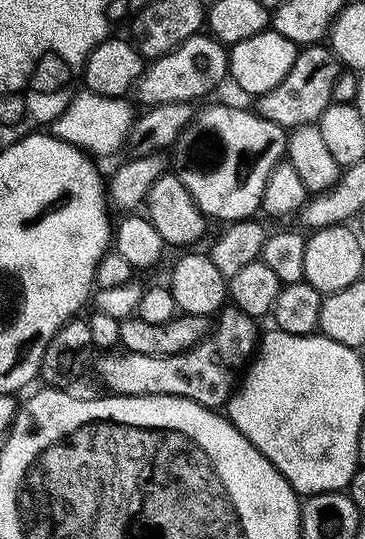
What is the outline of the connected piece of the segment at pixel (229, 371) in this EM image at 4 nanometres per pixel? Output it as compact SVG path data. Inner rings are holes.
M228 306L219 313L220 325L213 327L208 335L197 340L185 352L169 356L147 356L121 351L120 356L104 356L100 360L100 380L109 393L118 396L181 396L198 402L204 408L220 410L232 399L237 387L238 377L247 369L258 347L257 321L245 314L241 308Z

